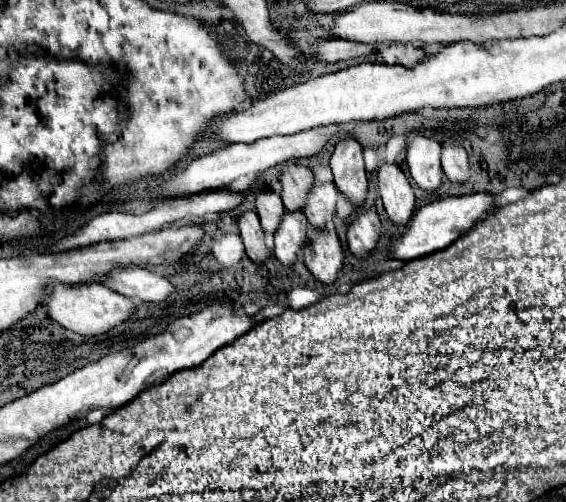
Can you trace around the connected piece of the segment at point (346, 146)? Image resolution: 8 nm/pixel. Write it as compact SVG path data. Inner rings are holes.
M356 140L338 142L330 158L330 168L336 188L352 202L352 206L362 206L368 194L362 146Z

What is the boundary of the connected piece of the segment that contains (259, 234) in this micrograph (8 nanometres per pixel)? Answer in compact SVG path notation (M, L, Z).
M246 212L238 220L238 226L240 226L240 234L242 234L242 240L244 240L248 258L256 264L264 262L270 256L270 250L264 244L264 230L260 226L256 212Z

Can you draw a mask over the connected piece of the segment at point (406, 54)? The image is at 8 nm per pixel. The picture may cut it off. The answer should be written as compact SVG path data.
M380 44L378 54L386 64L400 64L400 66L414 66L426 58L426 52L414 48L412 44Z

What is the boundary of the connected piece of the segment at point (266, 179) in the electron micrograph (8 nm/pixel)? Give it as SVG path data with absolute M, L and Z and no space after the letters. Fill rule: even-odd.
M284 162L262 172L262 184L270 186L282 196L288 212L296 212L304 208L306 194L314 184L314 176L306 166Z

